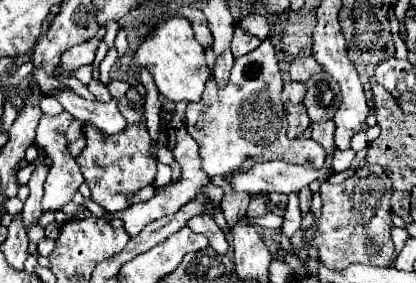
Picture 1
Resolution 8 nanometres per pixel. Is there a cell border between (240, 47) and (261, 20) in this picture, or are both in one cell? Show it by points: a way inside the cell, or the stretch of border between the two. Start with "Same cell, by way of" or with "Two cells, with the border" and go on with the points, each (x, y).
Two cells, with the border (237, 24), (245, 32), (247, 32), (247, 34), (251, 34), (251, 36), (256, 36), (257, 38), (259, 38), (259, 40), (262, 41)

